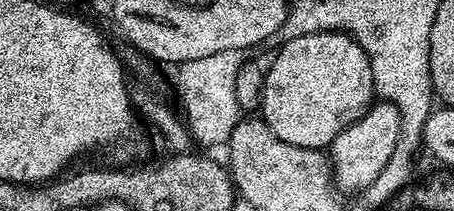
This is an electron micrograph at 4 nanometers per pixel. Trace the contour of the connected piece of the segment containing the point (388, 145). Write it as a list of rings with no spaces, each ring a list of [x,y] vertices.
[[[378,101],[331,141],[328,158],[332,164],[334,182],[343,192],[361,193],[368,185],[372,185],[372,181],[376,181],[376,177],[380,177],[380,169],[388,165],[388,157],[392,157],[392,149],[396,149],[396,141],[400,141],[401,120],[402,112],[398,110],[397,103]]]

